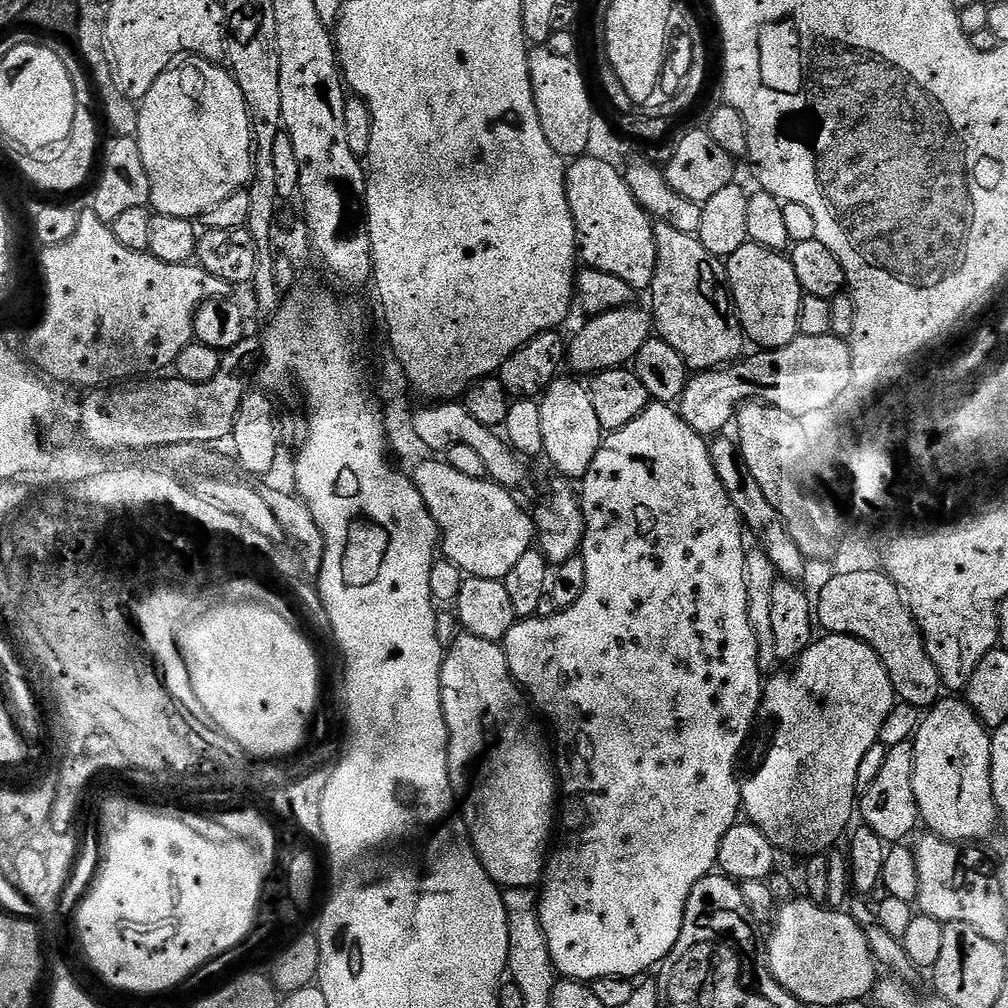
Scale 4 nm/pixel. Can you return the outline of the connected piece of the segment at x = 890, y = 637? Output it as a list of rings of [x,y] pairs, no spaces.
[[[879,570],[872,573],[836,574],[822,588],[821,597],[814,604],[814,620],[834,636],[853,636],[868,644],[886,666],[897,697],[919,710],[927,710],[941,699],[940,675],[930,662],[924,636],[914,622],[908,605],[889,576]]]

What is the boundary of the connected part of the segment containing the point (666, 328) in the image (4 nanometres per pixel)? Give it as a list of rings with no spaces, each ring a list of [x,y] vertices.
[[[657,223],[655,229],[656,269],[650,289],[655,335],[672,346],[687,367],[697,373],[741,359],[746,337],[728,287],[725,261],[710,254],[699,235],[662,223]]]

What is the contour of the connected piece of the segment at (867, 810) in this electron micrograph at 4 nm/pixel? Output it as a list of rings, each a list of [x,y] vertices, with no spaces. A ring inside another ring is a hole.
[[[911,739],[904,740],[901,744],[892,744],[886,754],[886,762],[882,762],[882,771],[878,774],[878,778],[874,778],[874,786],[870,786],[870,790],[866,790],[858,800],[858,816],[862,819],[863,827],[874,830],[874,834],[878,834],[878,838],[882,838],[886,842],[904,842],[909,838],[908,835],[915,830],[916,824],[921,823],[920,811],[916,805],[914,798],[914,744]]]

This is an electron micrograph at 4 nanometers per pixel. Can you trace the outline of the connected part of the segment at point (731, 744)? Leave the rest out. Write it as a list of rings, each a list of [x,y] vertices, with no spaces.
[[[649,403],[644,412],[638,414],[638,418],[634,418],[634,422],[626,422],[626,426],[622,426],[618,431],[607,433],[600,441],[598,454],[594,454],[594,462],[590,462],[590,470],[578,484],[578,488],[580,488],[578,505],[581,514],[584,516],[582,555],[586,566],[586,590],[582,590],[582,598],[578,598],[578,602],[574,602],[574,606],[557,610],[550,616],[521,619],[504,635],[502,641],[506,662],[510,666],[512,676],[526,693],[527,699],[533,705],[536,703],[544,711],[545,718],[552,723],[552,728],[556,731],[556,744],[560,747],[560,756],[558,752],[558,780],[563,785],[562,824],[564,820],[564,845],[557,852],[555,849],[547,861],[542,881],[544,893],[542,891],[539,893],[538,907],[540,909],[540,925],[548,943],[552,965],[555,966],[557,973],[566,980],[591,982],[598,978],[610,978],[611,976],[636,978],[639,972],[644,972],[647,968],[652,967],[652,969],[655,969],[663,964],[665,958],[670,954],[670,950],[674,950],[674,946],[678,942],[678,934],[682,934],[684,907],[694,890],[694,886],[702,878],[713,875],[714,869],[717,867],[716,859],[718,858],[722,838],[726,838],[728,831],[737,824],[738,817],[742,812],[742,788],[738,780],[736,784],[736,759],[739,758],[740,751],[743,750],[744,743],[748,740],[748,731],[751,730],[752,723],[756,720],[756,711],[759,713],[762,708],[762,676],[760,680],[762,665],[756,646],[756,635],[750,626],[750,614],[748,613],[746,574],[744,573],[744,557],[746,555],[744,536],[746,538],[746,527],[738,514],[738,510],[734,508],[734,503],[726,494],[725,487],[722,486],[722,482],[719,481],[717,474],[715,474],[715,464],[711,460],[709,449],[709,441],[691,429],[671,403]]]

